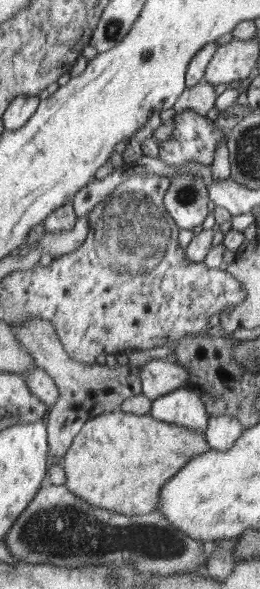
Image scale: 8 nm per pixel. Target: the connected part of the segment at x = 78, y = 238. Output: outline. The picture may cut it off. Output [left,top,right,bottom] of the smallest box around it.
[33,213,89,258]

